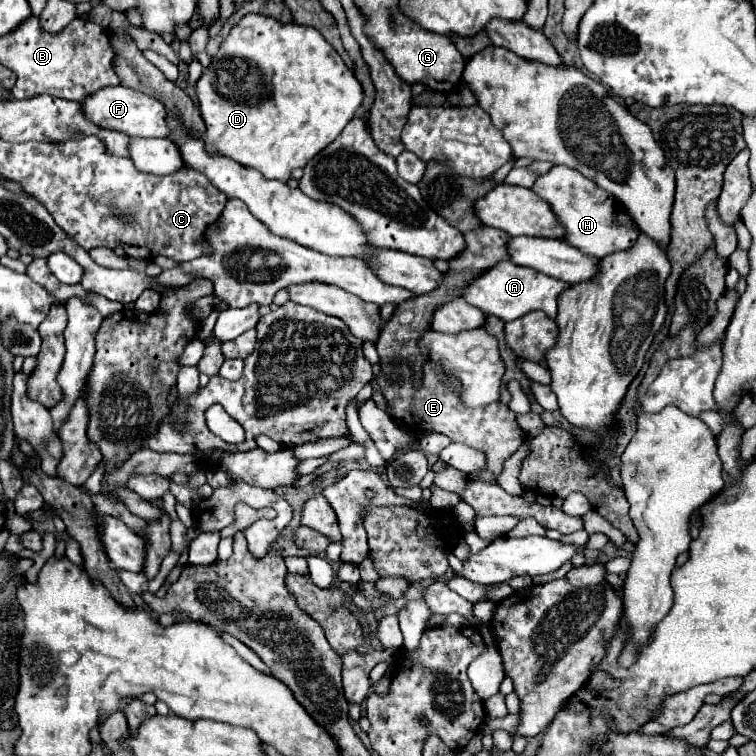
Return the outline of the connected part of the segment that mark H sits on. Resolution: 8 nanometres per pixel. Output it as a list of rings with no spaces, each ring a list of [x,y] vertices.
[[[553,166],[547,174],[539,176],[533,184],[533,190],[539,198],[543,198],[551,210],[555,212],[557,220],[561,222],[565,234],[561,240],[569,242],[571,246],[583,250],[589,256],[603,258],[615,250],[625,250],[633,242],[629,236],[629,228],[617,226],[615,214],[615,198],[601,190],[593,180],[581,176],[577,170],[567,166]]]

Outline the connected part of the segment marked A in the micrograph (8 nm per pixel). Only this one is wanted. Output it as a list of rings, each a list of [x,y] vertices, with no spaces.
[[[503,260],[499,264],[495,264],[493,268],[481,272],[477,278],[473,278],[463,290],[461,290],[461,298],[469,304],[473,304],[475,308],[479,308],[483,314],[491,314],[497,316],[505,322],[519,318],[521,314],[527,314],[531,310],[543,310],[549,318],[557,316],[557,296],[561,294],[561,290],[565,290],[569,284],[557,280],[557,278],[549,278],[541,272],[535,272],[533,268],[525,268],[525,266],[517,266],[511,260]]]

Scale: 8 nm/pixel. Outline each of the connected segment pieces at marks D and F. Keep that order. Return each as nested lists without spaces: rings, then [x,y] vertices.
[[[247,14],[237,26],[233,26],[229,38],[221,44],[219,54],[221,54],[219,58],[213,58],[213,62],[219,64],[219,68],[205,72],[201,76],[201,80],[197,82],[199,110],[201,110],[201,116],[205,120],[205,128],[207,128],[205,130],[207,148],[213,150],[213,152],[221,152],[223,156],[229,156],[235,162],[241,162],[243,166],[259,170],[265,178],[277,178],[277,180],[287,182],[289,176],[291,176],[291,170],[293,168],[303,168],[317,152],[321,152],[327,144],[331,144],[341,134],[341,130],[345,128],[345,124],[357,114],[357,110],[363,104],[363,96],[365,94],[363,94],[361,82],[355,78],[353,70],[343,62],[343,58],[333,50],[333,46],[329,46],[329,42],[325,42],[325,38],[321,38],[321,34],[315,28],[311,28],[311,26],[301,26],[301,24],[295,24],[295,22],[281,24],[275,18],[271,18],[271,16]]]
[[[125,86],[101,88],[89,98],[85,98],[85,102],[81,102],[81,110],[85,110],[85,116],[93,124],[105,126],[105,130],[121,130],[123,134],[141,136],[141,138],[165,138],[169,134],[169,128],[165,124],[163,104],[157,98],[137,92],[133,88]]]

